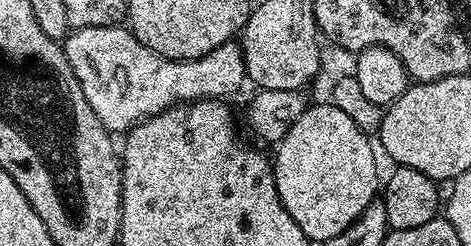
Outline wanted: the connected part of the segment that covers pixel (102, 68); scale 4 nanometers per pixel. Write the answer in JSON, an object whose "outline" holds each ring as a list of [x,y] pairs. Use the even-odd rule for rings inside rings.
{"outline":[[[115,24],[114,26],[90,26],[69,31],[62,47],[78,82],[82,86],[82,94],[86,102],[90,102],[90,110],[98,114],[98,122],[109,134],[127,133],[133,124],[159,112],[165,112],[172,105],[193,100],[216,100],[229,98],[246,84],[248,71],[244,65],[244,52],[235,39],[227,40],[218,50],[210,50],[202,58],[193,60],[164,60],[154,50],[142,46],[132,29]]]}

